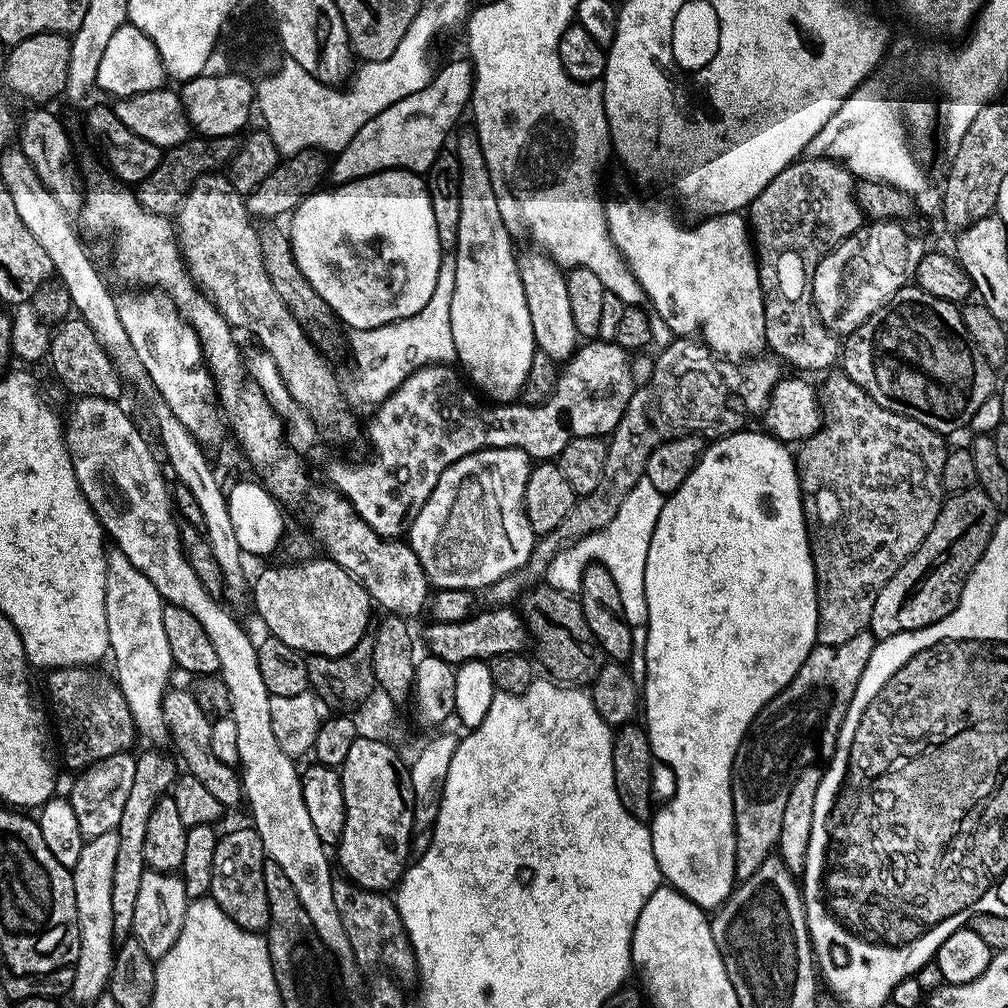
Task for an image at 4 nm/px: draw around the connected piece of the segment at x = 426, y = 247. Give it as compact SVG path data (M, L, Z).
M389 170L376 172L373 176L361 176L360 179L352 180L348 184L325 187L323 190L312 192L300 203L290 213L291 220L292 225L286 228L286 235L292 246L292 256L298 262L298 270L302 270L306 282L310 282L310 286L314 286L314 290L318 290L318 294L322 294L329 313L335 319L337 316L342 323L349 324L349 329L359 330L361 328L386 326L395 320L410 318L414 314L418 314L418 310L422 310L422 306L426 306L426 302L430 302L430 294L434 294L434 286L438 282L442 249L438 242L438 226L434 226L434 210L430 210L428 185L417 173Z

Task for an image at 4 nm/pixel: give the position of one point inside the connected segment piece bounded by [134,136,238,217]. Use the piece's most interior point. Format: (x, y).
(178, 168)

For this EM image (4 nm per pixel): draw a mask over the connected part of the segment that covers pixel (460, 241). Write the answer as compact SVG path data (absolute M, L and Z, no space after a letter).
M472 130L458 136L455 137L454 151L460 163L462 207L458 210L458 238L454 249L454 298L450 298L450 330L454 334L456 360L463 375L481 393L488 392L489 401L512 402L519 397L526 382L526 374L530 374L530 362L538 351L534 326L530 326L530 306L526 306L526 294L518 274L518 248L512 245L513 233L508 231L506 222L502 222L502 210L498 210L498 198L494 198L494 186L490 182L490 170L480 149L480 139Z

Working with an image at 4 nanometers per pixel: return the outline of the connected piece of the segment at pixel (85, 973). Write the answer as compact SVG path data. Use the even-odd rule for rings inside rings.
M107 832L85 839L82 854L72 867L72 881L80 927L80 949L74 965L74 982L70 993L80 1006L87 1006L105 993L112 977L112 962L116 959L118 941L114 934L114 909L110 890L114 887L114 861L118 855L118 834Z

